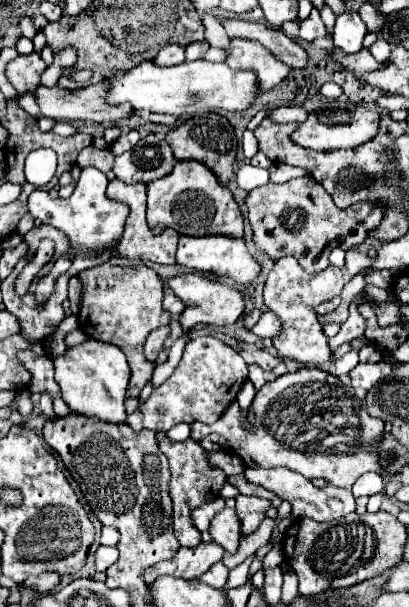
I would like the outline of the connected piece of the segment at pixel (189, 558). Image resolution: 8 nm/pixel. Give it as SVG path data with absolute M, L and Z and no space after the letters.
M200 543L198 547L186 549L180 547L180 551L174 555L174 559L166 559L162 563L152 565L144 571L144 581L152 583L158 575L174 575L180 579L198 579L202 577L214 563L222 561L224 549L218 547L218 543Z

